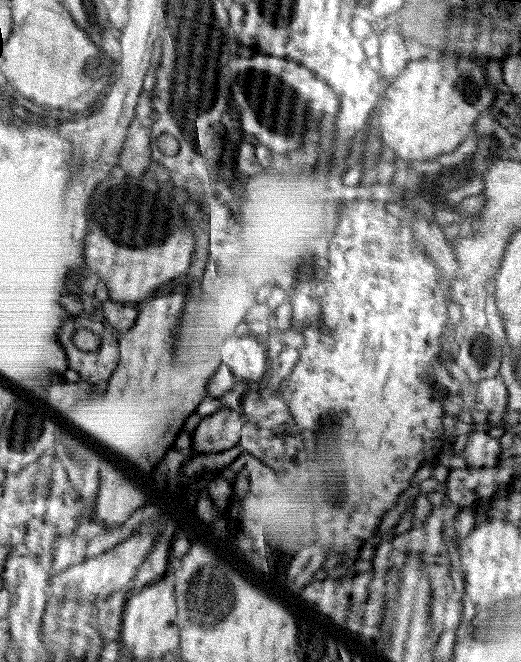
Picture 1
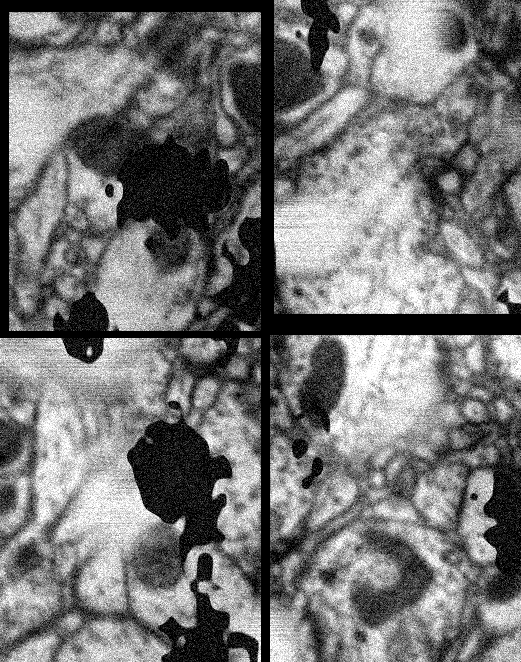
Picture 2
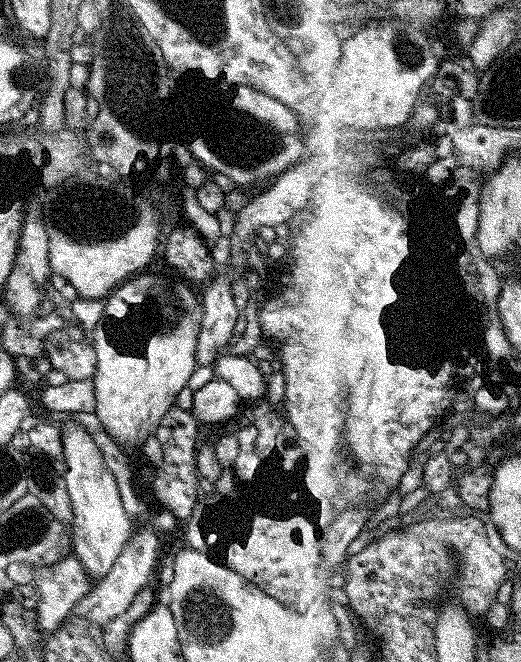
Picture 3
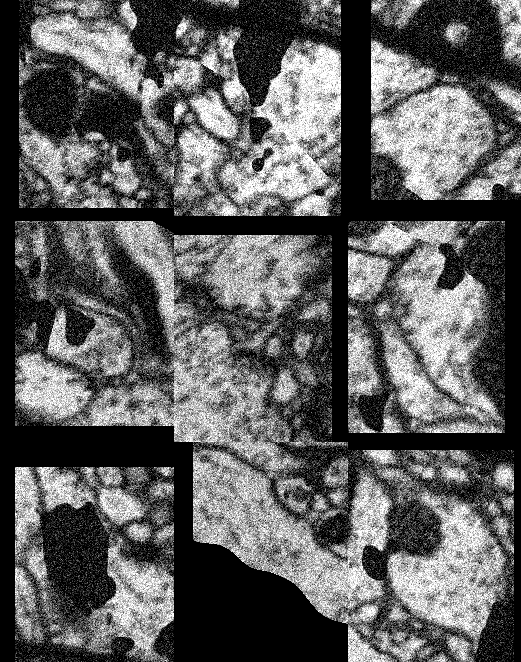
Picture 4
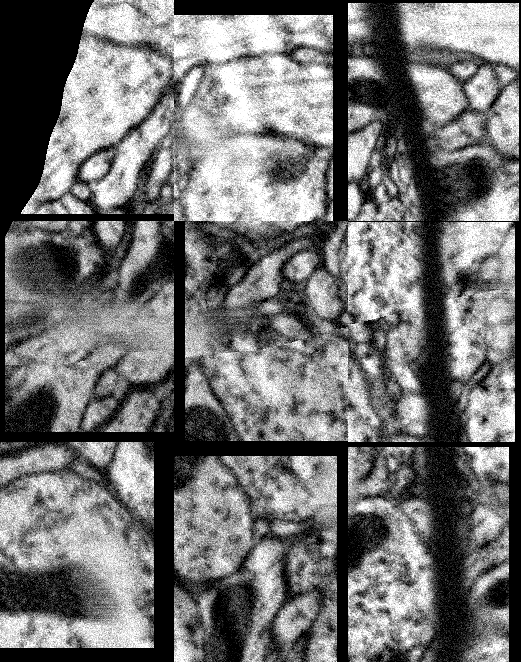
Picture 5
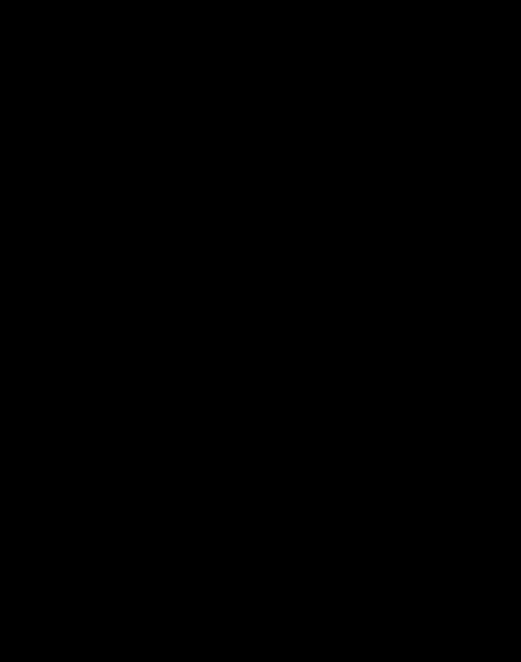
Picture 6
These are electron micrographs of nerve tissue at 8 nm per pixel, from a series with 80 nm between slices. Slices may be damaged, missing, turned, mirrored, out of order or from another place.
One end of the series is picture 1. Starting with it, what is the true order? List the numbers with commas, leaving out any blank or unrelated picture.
1, 3, 2, 4, 5

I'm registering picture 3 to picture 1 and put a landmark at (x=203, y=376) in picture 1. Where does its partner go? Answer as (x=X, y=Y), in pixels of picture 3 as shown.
(x=184, y=355)

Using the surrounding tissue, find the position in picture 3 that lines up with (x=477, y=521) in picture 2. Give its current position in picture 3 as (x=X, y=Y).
(x=512, y=503)

